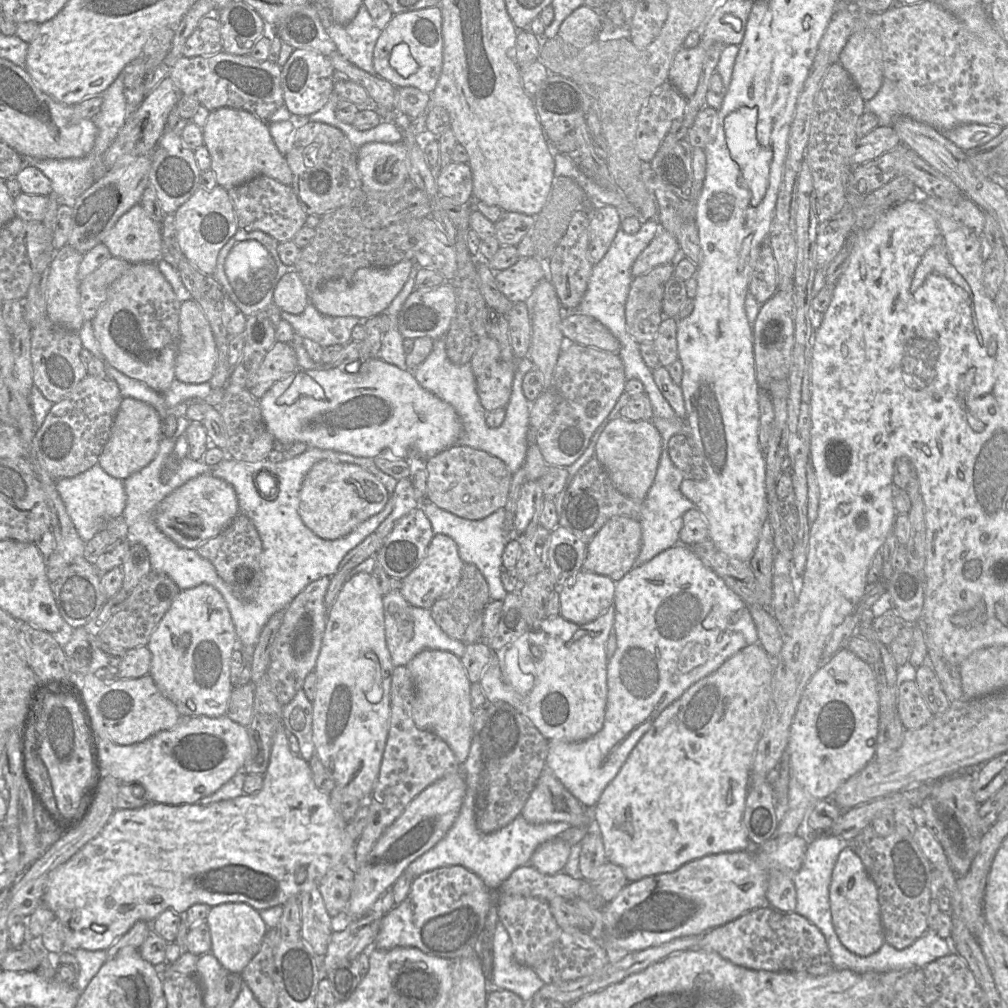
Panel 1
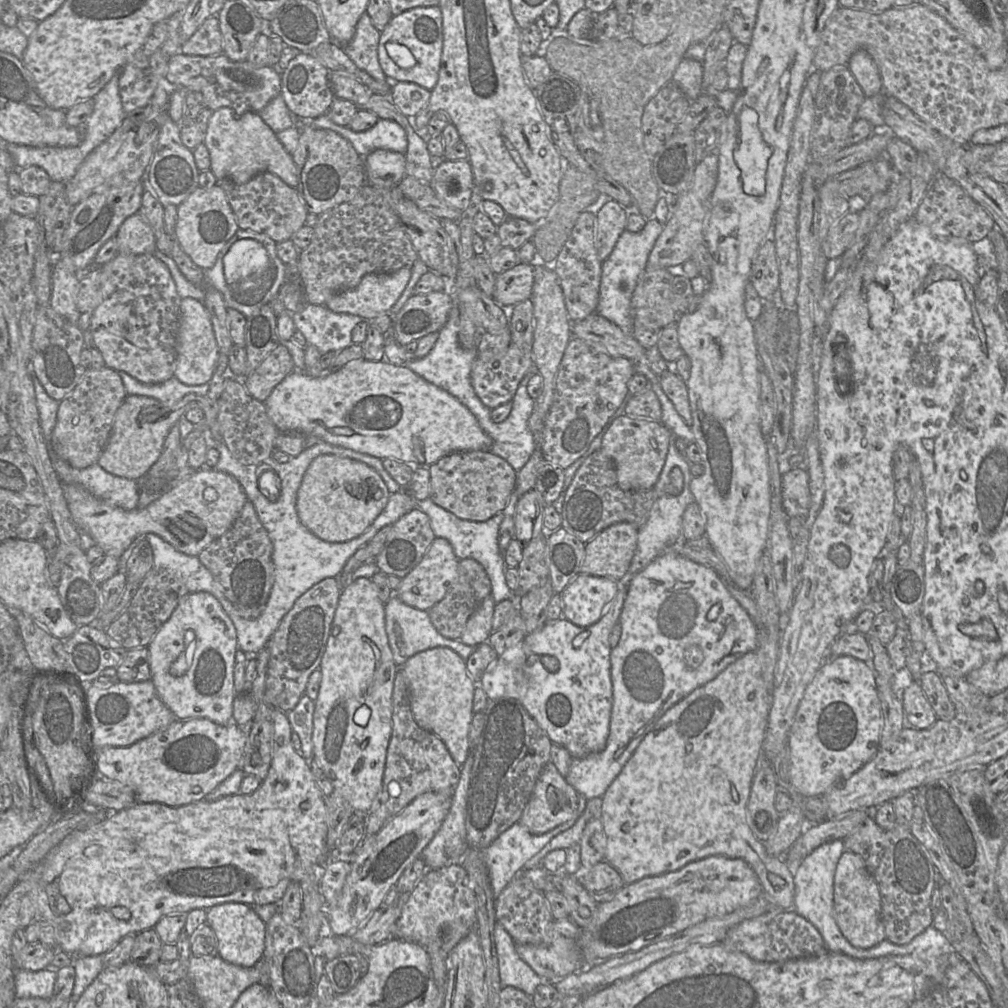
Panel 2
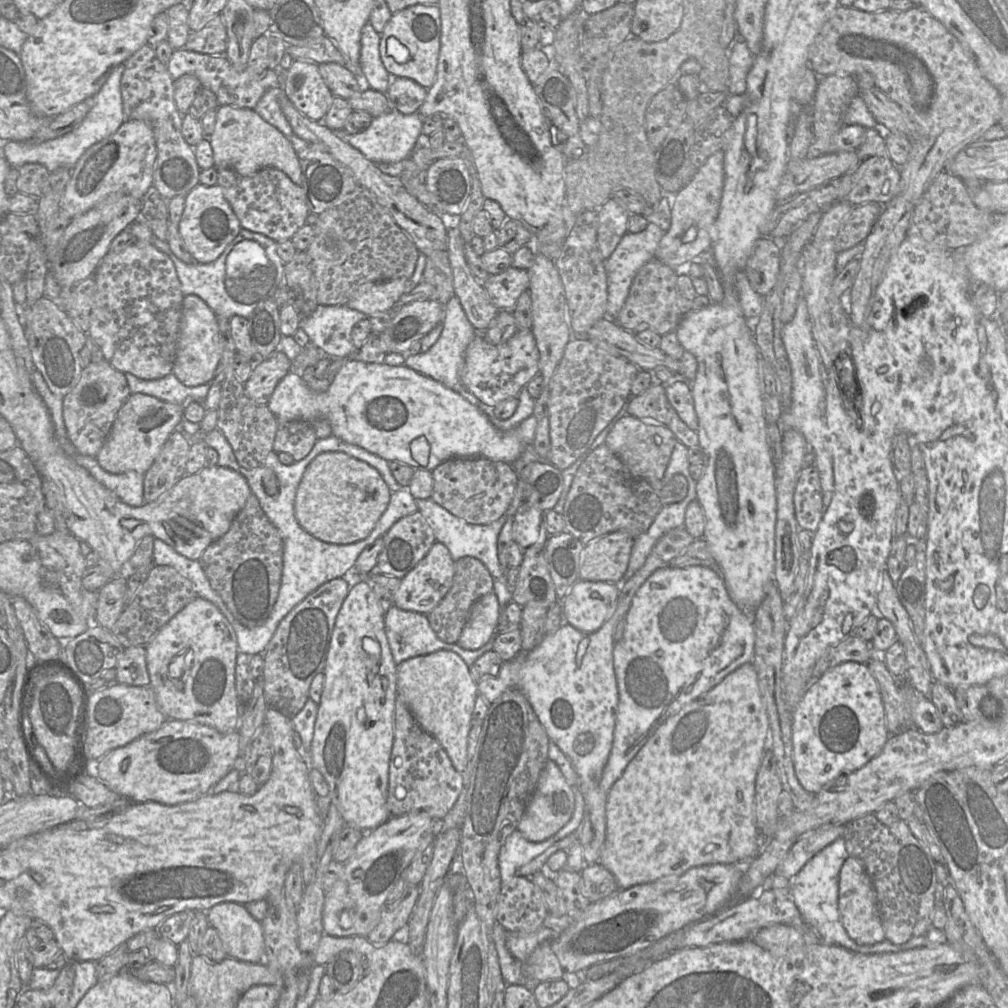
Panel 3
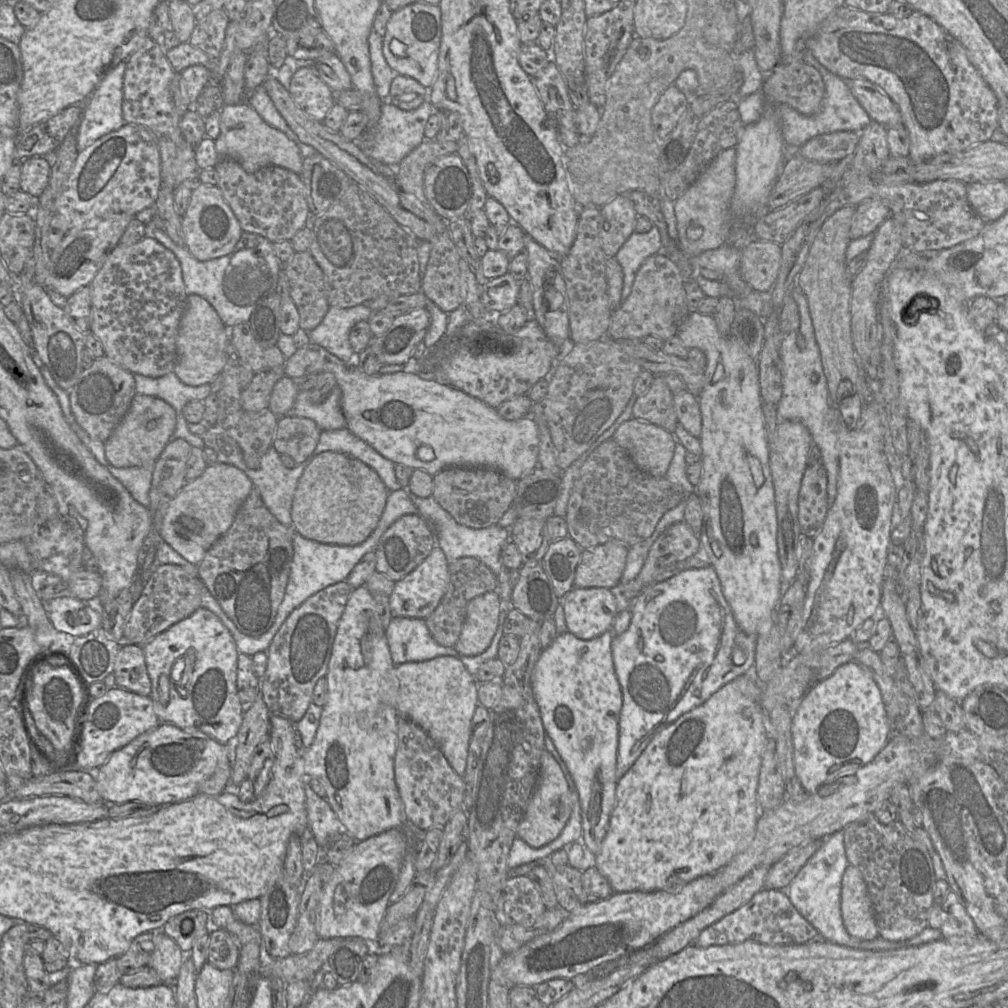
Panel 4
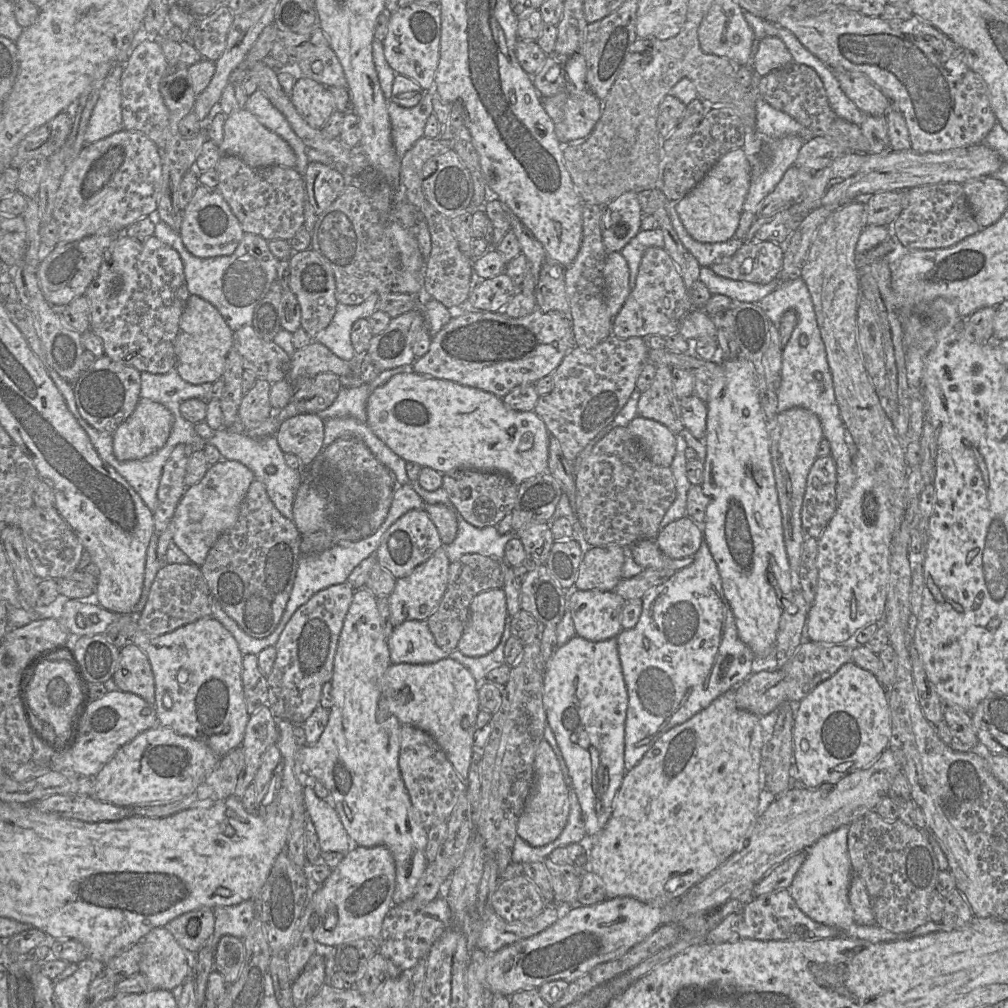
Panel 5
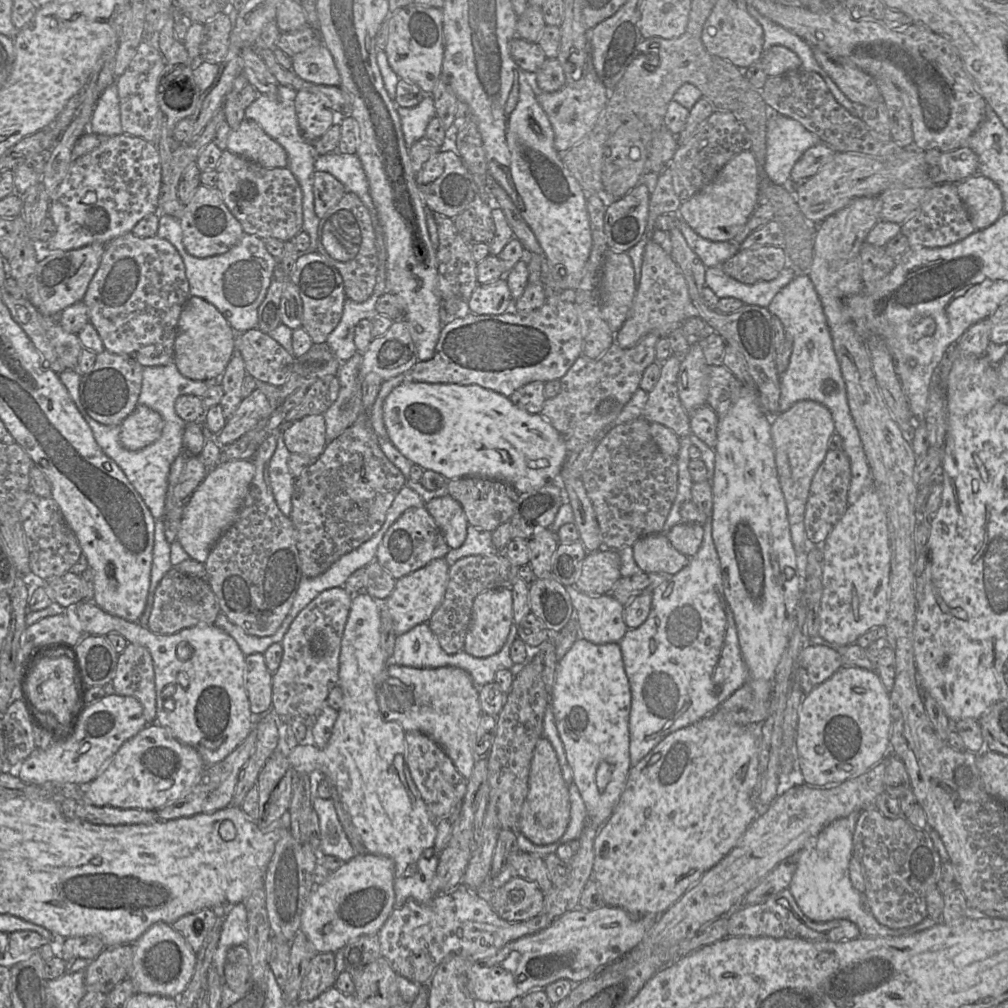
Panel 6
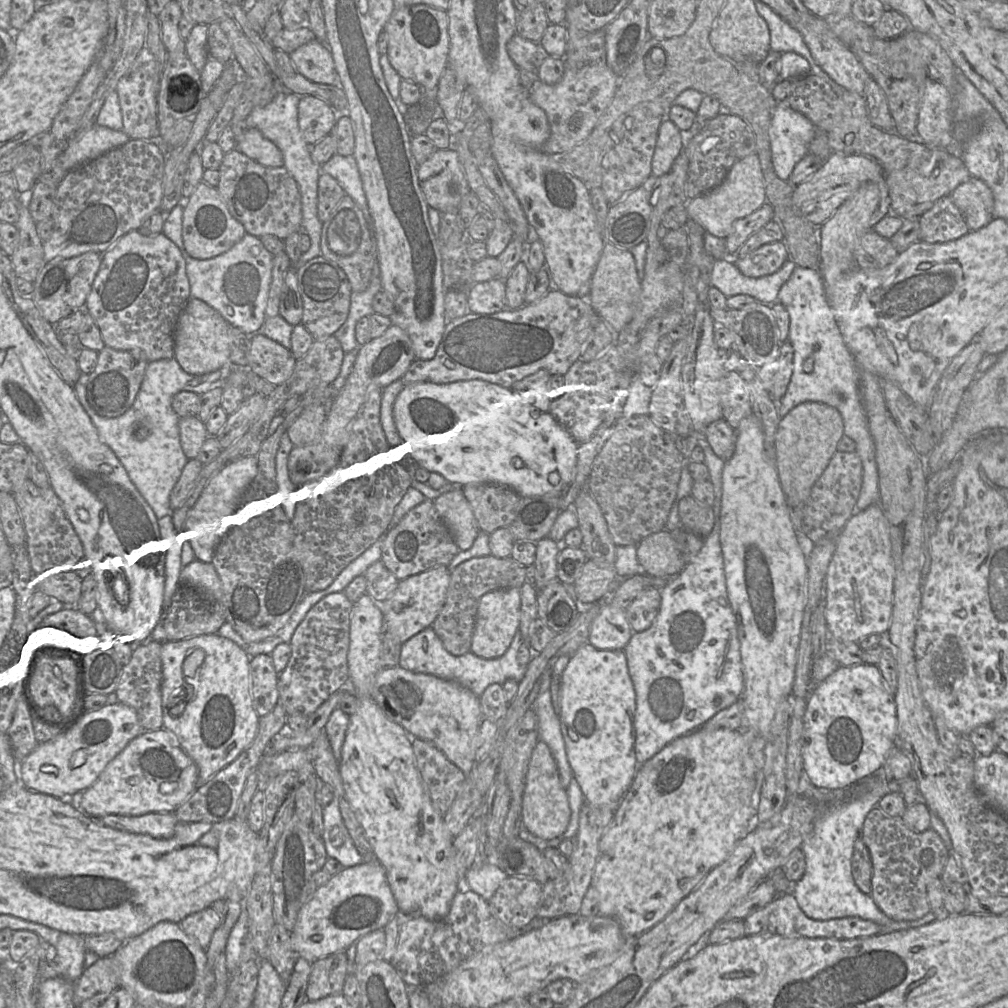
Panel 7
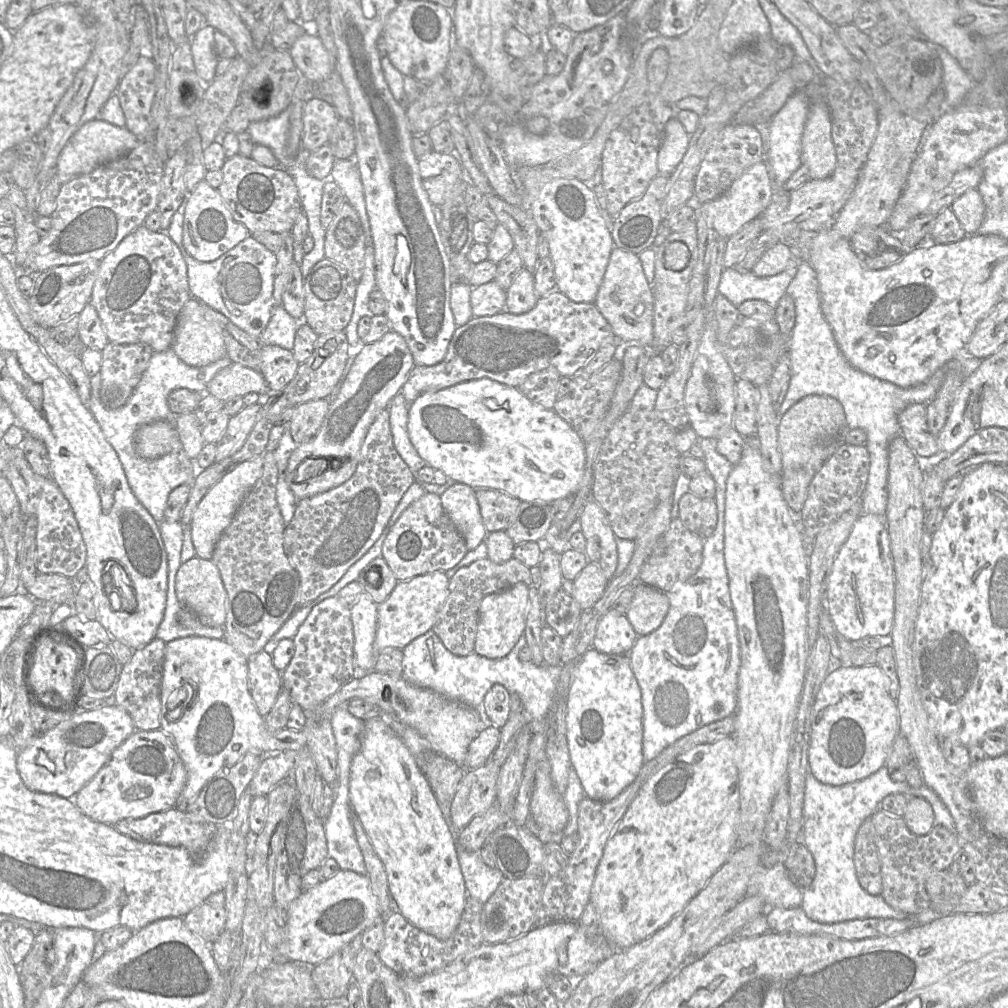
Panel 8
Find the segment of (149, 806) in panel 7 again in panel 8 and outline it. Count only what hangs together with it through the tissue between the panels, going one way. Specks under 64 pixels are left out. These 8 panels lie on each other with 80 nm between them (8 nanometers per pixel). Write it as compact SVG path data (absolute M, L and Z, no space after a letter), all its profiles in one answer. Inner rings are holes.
M161 729L135 730L111 754L97 774L76 794L75 805L87 817L114 826L124 819L138 819L177 807L187 781L186 768L174 743Z

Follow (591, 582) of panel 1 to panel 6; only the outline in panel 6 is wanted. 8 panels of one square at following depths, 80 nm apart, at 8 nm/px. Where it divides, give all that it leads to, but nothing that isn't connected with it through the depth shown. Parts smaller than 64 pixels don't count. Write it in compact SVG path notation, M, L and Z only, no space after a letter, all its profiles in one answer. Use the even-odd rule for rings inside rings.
M574 585L566 586L575 617L580 630L580 637L595 644L619 643L628 630L624 621L624 607L611 593L599 596L588 595L578 590Z

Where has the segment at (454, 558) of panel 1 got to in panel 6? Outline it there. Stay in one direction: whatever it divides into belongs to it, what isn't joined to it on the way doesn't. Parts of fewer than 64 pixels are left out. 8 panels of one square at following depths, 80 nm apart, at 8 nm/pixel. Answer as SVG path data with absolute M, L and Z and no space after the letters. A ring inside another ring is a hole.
M445 558L432 560L426 566L400 578L388 598L396 634L402 635L421 623L428 623L445 597L450 566Z

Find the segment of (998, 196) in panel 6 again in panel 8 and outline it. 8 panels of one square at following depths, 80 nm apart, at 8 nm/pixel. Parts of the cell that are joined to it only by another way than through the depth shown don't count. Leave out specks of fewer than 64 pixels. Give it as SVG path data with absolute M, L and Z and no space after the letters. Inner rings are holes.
M977 188L963 193L952 203L951 208L966 235L972 235L978 231L985 216L985 205Z

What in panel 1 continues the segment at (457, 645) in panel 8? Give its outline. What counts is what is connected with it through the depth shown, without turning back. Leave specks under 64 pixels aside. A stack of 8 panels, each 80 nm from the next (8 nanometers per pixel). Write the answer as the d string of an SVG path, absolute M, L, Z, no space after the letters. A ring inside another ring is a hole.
M466 563L461 579L455 589L448 595L437 600L431 608L432 616L439 627L450 637L464 640L470 623L480 614L491 601L489 585L481 571L474 564Z

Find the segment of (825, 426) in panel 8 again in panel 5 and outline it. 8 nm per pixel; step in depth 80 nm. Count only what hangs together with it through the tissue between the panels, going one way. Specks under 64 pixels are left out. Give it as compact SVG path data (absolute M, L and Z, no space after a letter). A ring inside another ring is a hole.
M794 407L776 414L774 419L769 422L769 437L786 554L791 570L799 570L802 544L805 540L802 531L801 510L807 476L818 458L818 446L824 438L821 421L812 411Z

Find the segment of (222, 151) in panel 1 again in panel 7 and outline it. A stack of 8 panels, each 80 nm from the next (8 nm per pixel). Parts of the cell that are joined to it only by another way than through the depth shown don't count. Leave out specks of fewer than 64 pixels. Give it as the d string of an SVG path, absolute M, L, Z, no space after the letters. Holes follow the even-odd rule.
M249 128L235 149L266 167L282 167L284 164L278 147L256 128Z

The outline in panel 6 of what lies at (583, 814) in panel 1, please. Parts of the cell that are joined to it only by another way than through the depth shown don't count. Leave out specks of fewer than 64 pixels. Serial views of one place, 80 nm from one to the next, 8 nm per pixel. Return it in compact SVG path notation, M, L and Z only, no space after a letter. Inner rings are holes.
M541 737L534 749L528 793L522 806L518 821L518 832L538 846L558 841L567 830L570 821L570 796L565 783L558 758L551 743Z

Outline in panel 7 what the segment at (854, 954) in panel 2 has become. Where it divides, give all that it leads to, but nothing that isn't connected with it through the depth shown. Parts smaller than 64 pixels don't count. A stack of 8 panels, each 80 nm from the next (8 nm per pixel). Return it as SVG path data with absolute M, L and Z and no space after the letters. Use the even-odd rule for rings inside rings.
M881 771L849 788L849 798L833 803L820 811L818 818L807 834L801 848L805 855L806 869L803 877L793 884L792 894L799 907L809 918L830 920L854 917L875 922L889 932L907 930L930 924L936 920L936 914L928 912L913 921L895 921L887 917L876 905L873 898L863 893L855 884L852 875L852 856L856 840L861 837L861 830L868 813L882 797L892 793Z

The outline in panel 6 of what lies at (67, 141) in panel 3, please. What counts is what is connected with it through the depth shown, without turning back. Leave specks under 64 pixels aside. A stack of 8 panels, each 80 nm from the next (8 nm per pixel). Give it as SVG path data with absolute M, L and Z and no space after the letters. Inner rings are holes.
M116 82L110 84L100 95L87 132L98 136L114 136L123 133Z

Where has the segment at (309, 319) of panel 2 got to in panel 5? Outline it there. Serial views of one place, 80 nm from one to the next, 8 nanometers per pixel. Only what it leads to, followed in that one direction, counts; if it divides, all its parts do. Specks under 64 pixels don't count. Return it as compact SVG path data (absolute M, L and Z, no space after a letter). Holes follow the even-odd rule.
M379 294L371 295L360 305L337 304L335 315L330 324L315 337L336 356L350 361L356 354L351 343L351 329L358 319L368 319L375 310Z

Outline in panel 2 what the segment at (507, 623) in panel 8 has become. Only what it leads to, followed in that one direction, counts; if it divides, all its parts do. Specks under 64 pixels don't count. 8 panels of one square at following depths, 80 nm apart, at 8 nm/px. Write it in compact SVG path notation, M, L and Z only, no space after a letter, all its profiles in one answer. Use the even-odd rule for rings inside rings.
M490 595L478 606L468 620L460 641L466 645L480 645L488 641L493 633L492 621L495 605L496 602Z

